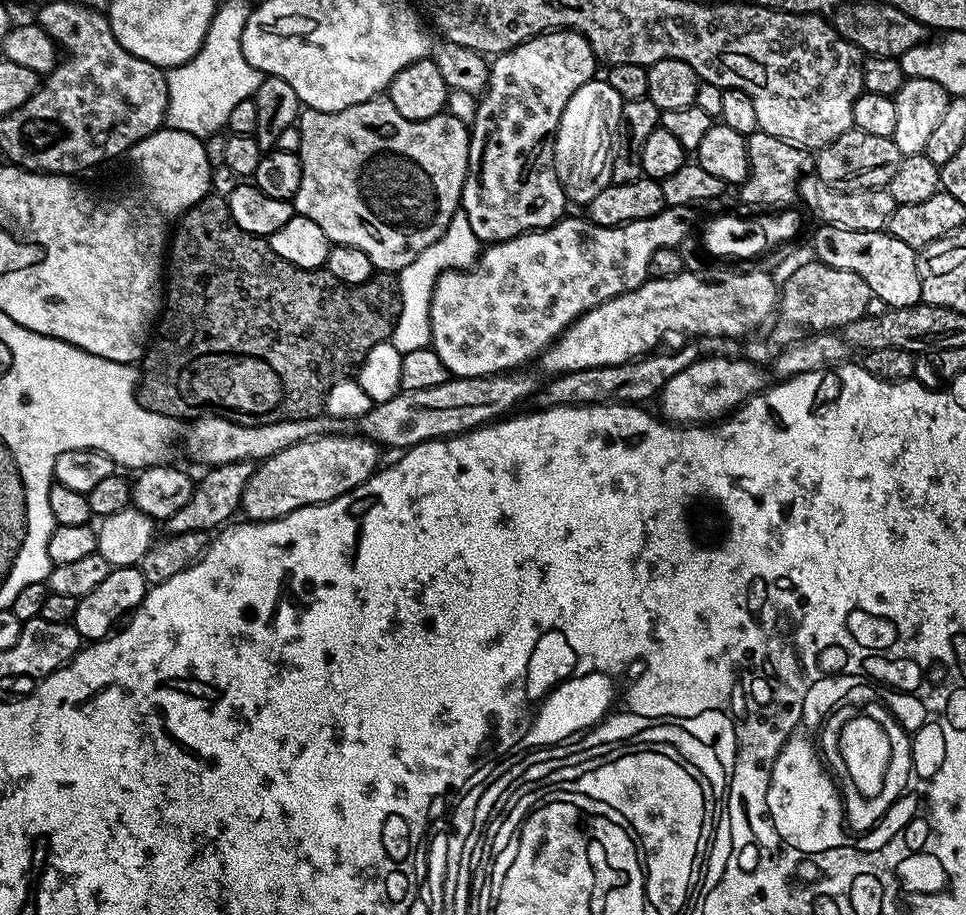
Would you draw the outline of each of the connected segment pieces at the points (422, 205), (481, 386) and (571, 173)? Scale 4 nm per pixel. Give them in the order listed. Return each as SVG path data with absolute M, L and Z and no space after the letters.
M387 95L371 96L366 102L358 102L346 110L337 112L319 112L313 108L304 108L298 121L300 129L300 151L298 153L302 162L302 182L298 186L298 194L294 201L294 208L299 215L310 218L317 226L322 226L322 234L326 234L333 245L345 244L351 248L362 250L366 258L370 258L373 269L381 272L399 274L414 258L418 252L426 250L442 234L446 234L446 226L450 226L450 218L461 211L460 195L468 177L468 155L470 154L470 128L463 124L457 116L441 114L425 120L411 120L402 118L398 110L394 110L394 102L388 100Z
M520 370L515 374L495 376L458 376L442 382L442 386L430 386L430 390L401 390L386 402L373 404L372 409L360 417L358 432L369 440L375 440L377 445L389 444L392 448L407 450L427 440L459 436L462 432L499 421L515 409L512 408L515 404L522 403L528 395L529 399L537 388L535 378Z
M594 78L586 82L586 86L578 86L578 90L574 90L574 98L566 102L566 110L562 110L560 125L556 127L552 161L558 182L571 203L573 200L580 206L586 206L594 194L612 183L610 157L621 103L618 90L614 90L614 86L610 86L604 78Z

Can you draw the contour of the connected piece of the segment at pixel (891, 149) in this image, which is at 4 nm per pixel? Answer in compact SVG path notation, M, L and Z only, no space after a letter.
M854 126L849 132L834 138L834 142L830 142L815 153L814 174L835 192L887 188L898 171L901 159L898 146L894 146L890 136L878 138L878 134L866 134Z

